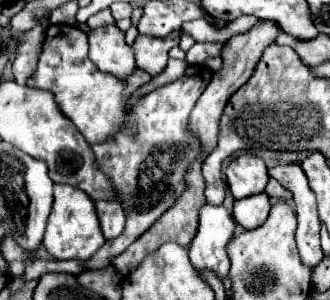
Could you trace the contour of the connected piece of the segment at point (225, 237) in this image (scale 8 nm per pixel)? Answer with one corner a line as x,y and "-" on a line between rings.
205,203
199,211
199,229
189,245
189,257
197,271
213,269
221,279
229,273
227,245
233,239
235,219
223,205

